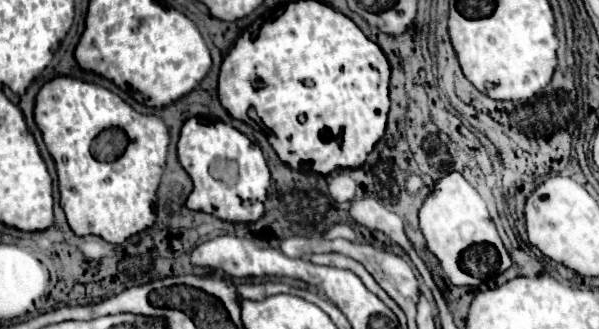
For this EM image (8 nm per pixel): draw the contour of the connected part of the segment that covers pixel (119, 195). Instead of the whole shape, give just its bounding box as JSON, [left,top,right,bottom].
[34,76,170,244]

